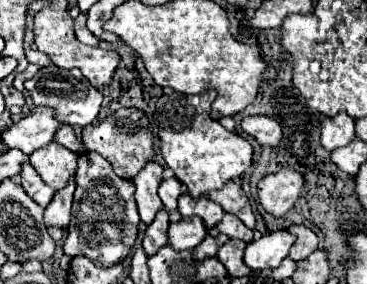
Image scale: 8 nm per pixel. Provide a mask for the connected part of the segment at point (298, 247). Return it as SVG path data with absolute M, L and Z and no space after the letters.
M290 225L288 231L296 235L296 243L292 245L290 255L288 255L292 261L302 261L312 251L318 249L318 237L316 237L316 233L312 229L308 229L306 225Z

